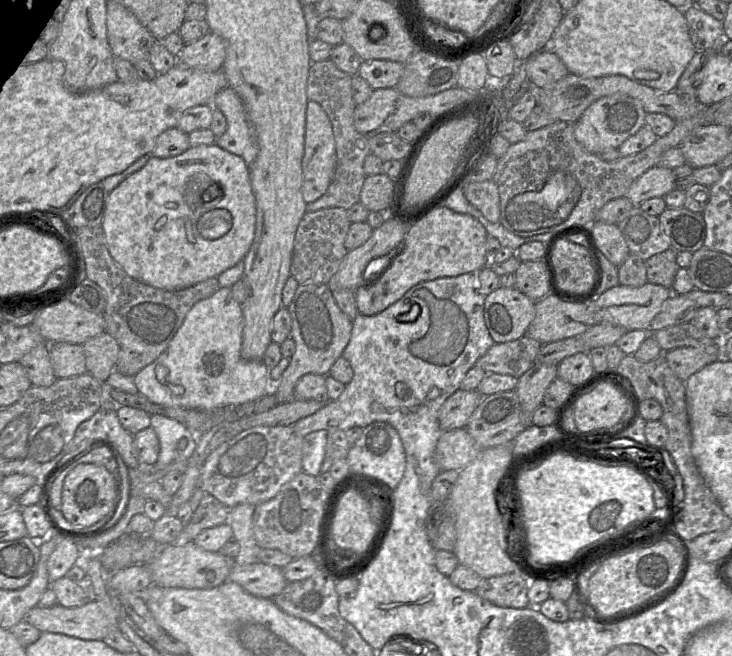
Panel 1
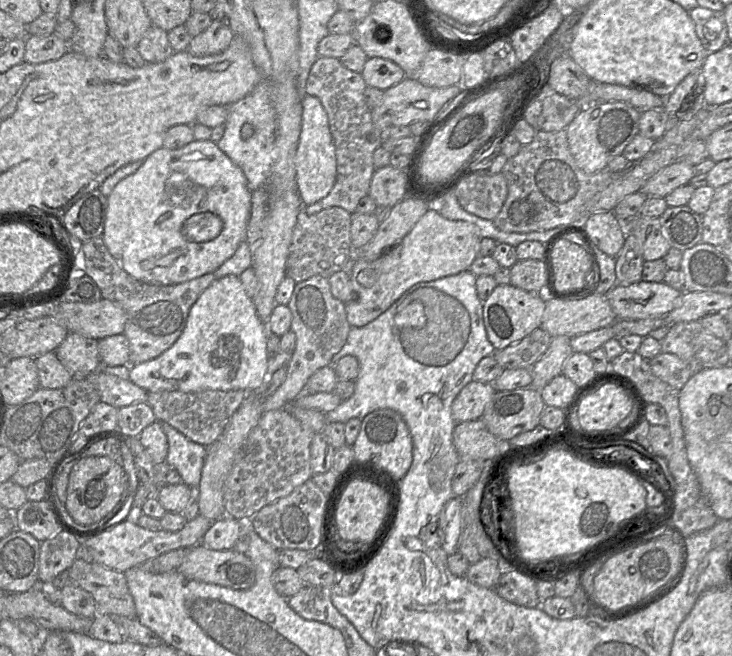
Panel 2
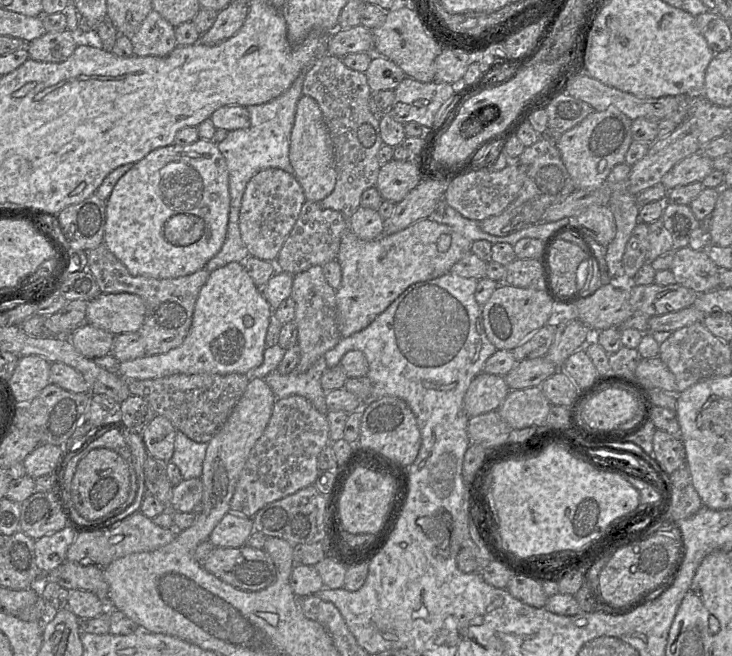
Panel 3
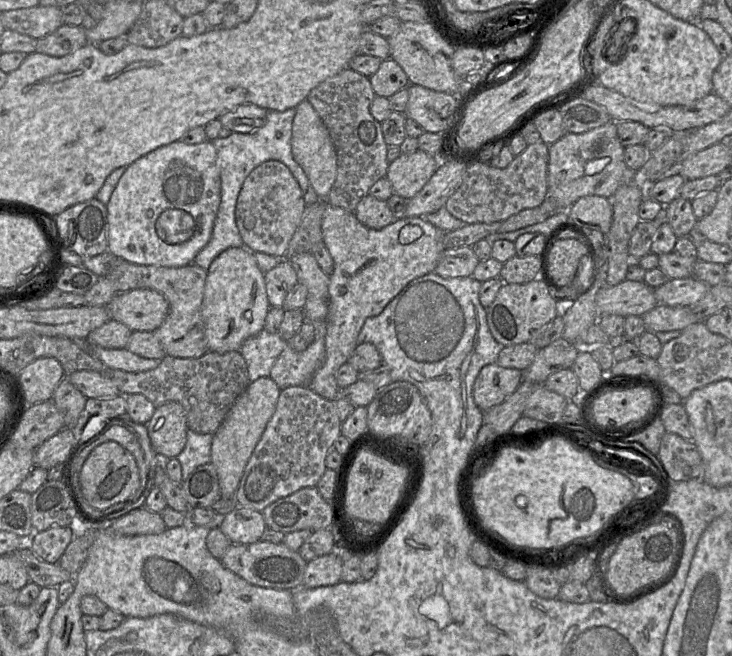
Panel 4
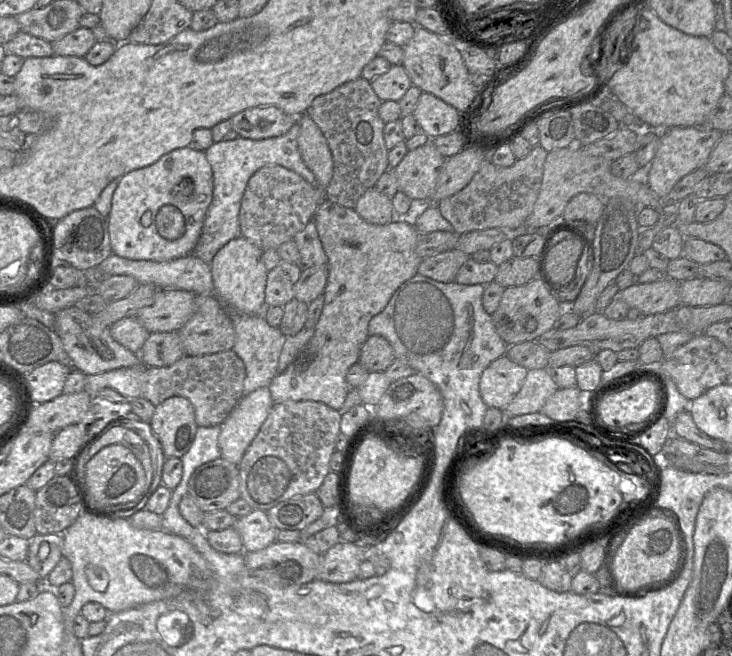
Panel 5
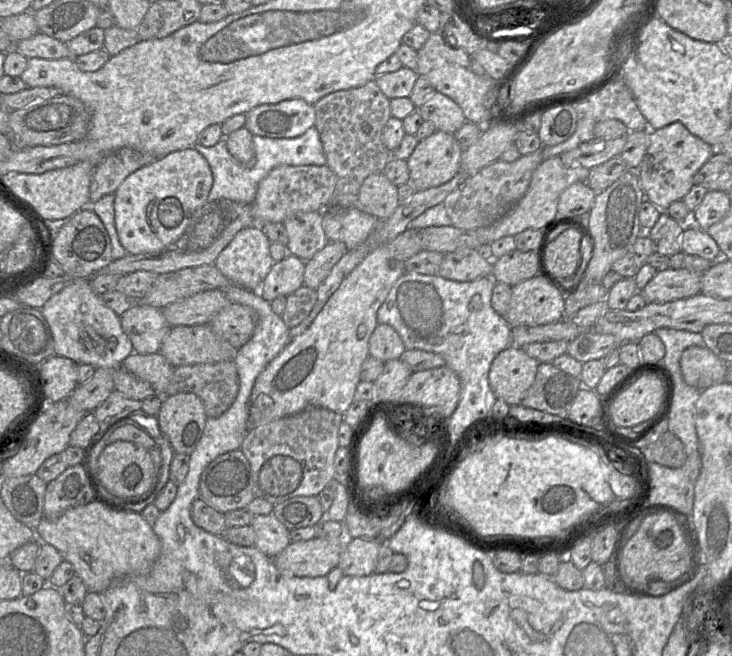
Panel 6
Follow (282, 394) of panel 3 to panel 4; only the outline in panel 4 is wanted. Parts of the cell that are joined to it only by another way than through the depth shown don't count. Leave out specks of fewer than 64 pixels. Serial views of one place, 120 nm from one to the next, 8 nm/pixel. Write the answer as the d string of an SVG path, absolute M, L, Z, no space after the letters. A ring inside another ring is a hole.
M325 325L316 327L316 337L314 341L303 351L297 352L290 346L281 352L276 359L269 377L277 384L280 389L291 386L308 386L314 373L322 366L325 360Z

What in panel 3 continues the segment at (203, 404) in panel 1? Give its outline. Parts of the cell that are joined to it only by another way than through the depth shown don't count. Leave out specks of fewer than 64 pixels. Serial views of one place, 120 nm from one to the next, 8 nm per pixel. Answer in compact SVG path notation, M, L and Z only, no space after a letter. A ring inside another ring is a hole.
M231 262L209 274L197 298L192 325L183 343L164 354L120 362L123 378L157 379L174 374L247 374L263 362L273 309L247 273L244 263Z

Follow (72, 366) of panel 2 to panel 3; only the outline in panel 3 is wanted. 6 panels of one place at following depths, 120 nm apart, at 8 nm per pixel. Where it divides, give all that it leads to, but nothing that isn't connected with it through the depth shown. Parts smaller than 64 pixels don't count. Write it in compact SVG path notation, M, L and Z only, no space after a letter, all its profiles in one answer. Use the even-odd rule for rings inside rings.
M85 322L66 337L77 351L94 359L111 353L115 335Z

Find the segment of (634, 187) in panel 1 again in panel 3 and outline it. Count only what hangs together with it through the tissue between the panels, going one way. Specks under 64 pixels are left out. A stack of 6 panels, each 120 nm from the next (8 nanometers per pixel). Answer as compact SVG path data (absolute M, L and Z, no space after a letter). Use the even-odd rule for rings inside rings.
M696 152L672 167L662 178L661 183L667 190L694 182L702 182L713 170L713 160Z

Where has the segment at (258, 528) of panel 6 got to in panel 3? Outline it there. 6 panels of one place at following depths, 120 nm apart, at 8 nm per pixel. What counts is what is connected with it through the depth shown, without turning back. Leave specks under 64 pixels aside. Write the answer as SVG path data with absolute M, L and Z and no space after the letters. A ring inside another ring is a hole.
M229 511L212 530L208 540L214 547L237 548L245 545L253 531L251 518Z

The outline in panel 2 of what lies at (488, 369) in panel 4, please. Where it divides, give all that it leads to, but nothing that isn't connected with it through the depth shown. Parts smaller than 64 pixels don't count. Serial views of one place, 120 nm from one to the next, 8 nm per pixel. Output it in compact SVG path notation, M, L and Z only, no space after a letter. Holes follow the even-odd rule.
M471 381L458 393L452 403L452 416L456 423L481 419L495 389L492 384Z

